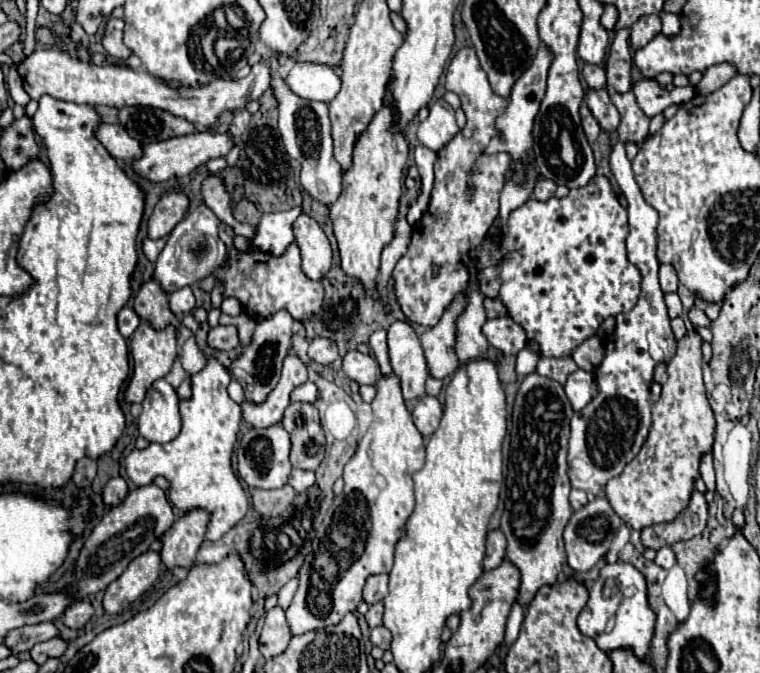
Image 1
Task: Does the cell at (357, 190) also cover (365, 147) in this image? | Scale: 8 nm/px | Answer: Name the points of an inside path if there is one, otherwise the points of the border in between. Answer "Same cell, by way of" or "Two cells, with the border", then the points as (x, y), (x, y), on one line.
Same cell, by way of (366, 169)

